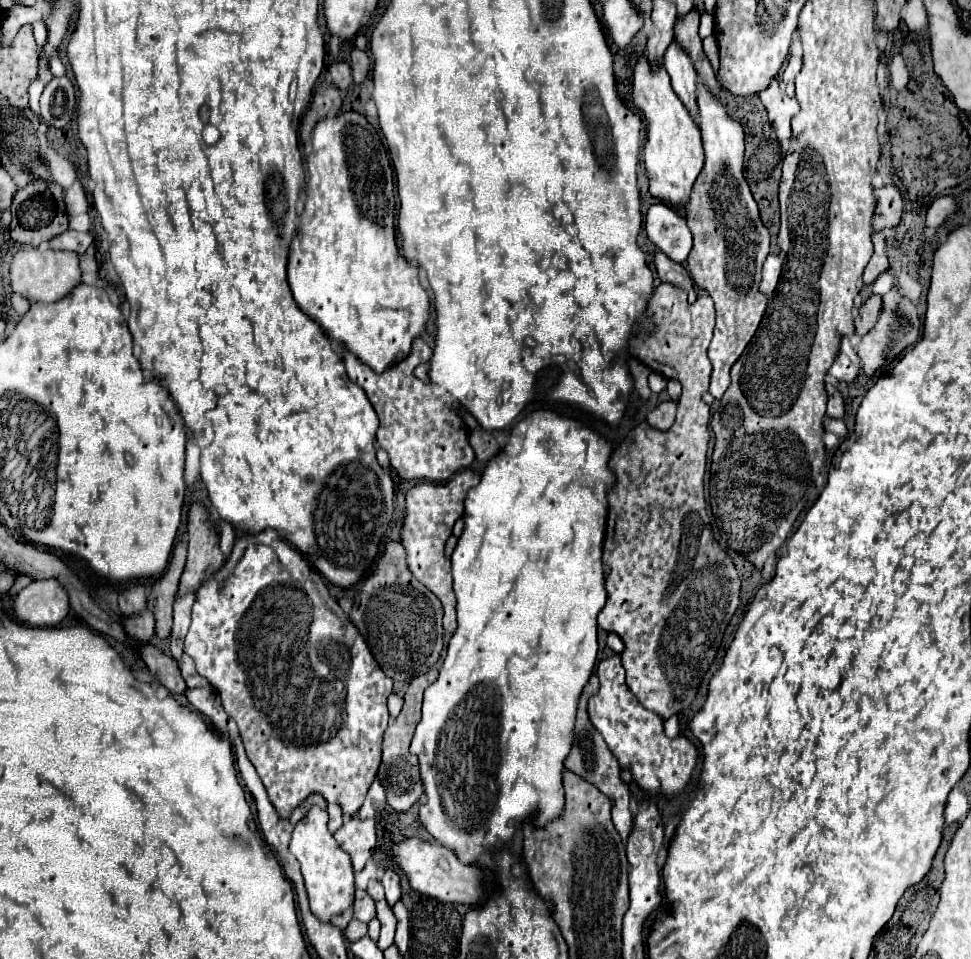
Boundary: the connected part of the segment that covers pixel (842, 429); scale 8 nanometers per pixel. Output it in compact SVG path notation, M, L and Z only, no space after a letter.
M826 417L824 419L824 429L830 431L830 433L834 433L834 435L838 435L840 439L848 437L848 429L846 429L846 423L842 419L830 419L830 417Z

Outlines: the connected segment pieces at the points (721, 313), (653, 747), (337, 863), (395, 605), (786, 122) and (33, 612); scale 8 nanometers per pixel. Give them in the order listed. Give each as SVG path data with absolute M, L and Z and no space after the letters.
M698 83L696 95L706 163L694 183L690 203L686 205L686 221L694 235L692 253L688 255L686 265L692 273L692 279L708 291L716 305L716 327L708 357L714 365L710 393L720 399L730 385L730 367L754 337L766 311L768 297L760 293L758 285L762 277L762 263L768 257L770 233L760 221L758 205L742 173L742 125L728 117L720 101L702 83Z
M612 655L600 661L596 673L600 677L600 691L588 701L588 715L592 725L602 733L608 749L612 751L620 767L630 769L638 787L648 795L680 795L690 783L692 771L698 761L696 745L686 737L670 739L664 735L664 721L656 713L644 709L634 693L628 689L620 655Z
M312 807L308 815L294 827L290 853L300 861L302 875L306 881L306 891L310 897L310 909L322 923L330 923L332 917L342 915L344 909L352 907L354 891L356 891L352 863L348 853L340 849L340 845L328 831L328 813L324 809Z
M388 541L378 557L376 571L358 585L350 621L358 627L374 659L390 679L410 681L438 663L444 647L442 617L440 599L432 597L432 591L424 589L412 577L404 557L404 545L400 541Z
M772 79L770 85L768 85L768 89L760 91L758 97L760 97L760 101L764 103L764 107L766 107L766 111L768 111L770 125L772 125L774 133L778 135L778 141L780 141L782 149L788 151L790 133L792 133L790 121L792 121L792 117L800 111L798 101L792 99L792 97L788 97L788 95L780 89L778 79Z
M54 579L32 581L16 595L12 609L30 627L56 627L68 613L68 593Z

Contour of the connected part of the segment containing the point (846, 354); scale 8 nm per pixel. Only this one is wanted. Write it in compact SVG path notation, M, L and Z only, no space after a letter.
M848 337L842 339L840 355L838 355L838 359L834 361L834 365L830 367L828 373L830 373L832 377L836 377L838 381L844 381L844 383L854 383L856 377L860 375L860 357L858 357L856 351L852 349Z

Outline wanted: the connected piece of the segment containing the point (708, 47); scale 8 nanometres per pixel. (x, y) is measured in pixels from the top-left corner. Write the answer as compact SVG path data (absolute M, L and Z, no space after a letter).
M710 35L710 37L704 39L704 53L710 59L712 67L718 71L720 69L720 55L718 55L718 49L716 49L716 37L714 35Z

